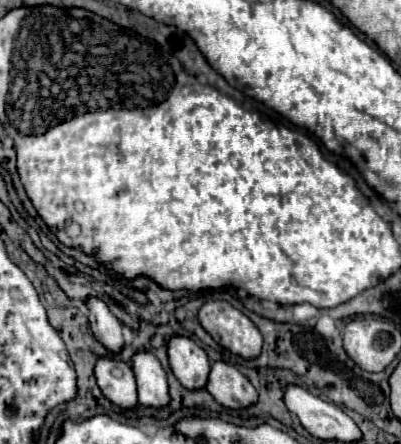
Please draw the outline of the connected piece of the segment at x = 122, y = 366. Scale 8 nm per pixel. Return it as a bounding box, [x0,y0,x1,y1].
[95,355,137,409]

